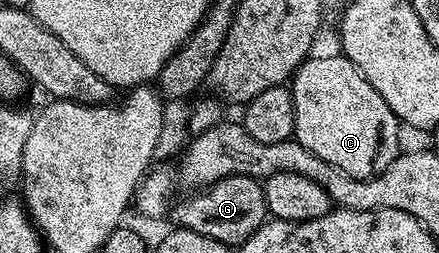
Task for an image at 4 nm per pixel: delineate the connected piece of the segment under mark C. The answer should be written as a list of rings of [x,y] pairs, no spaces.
[[[310,56],[297,68],[291,79],[295,104],[295,140],[315,152],[315,156],[343,168],[347,176],[373,178],[381,174],[402,153],[402,123],[391,112],[387,100],[371,88],[350,58]]]

